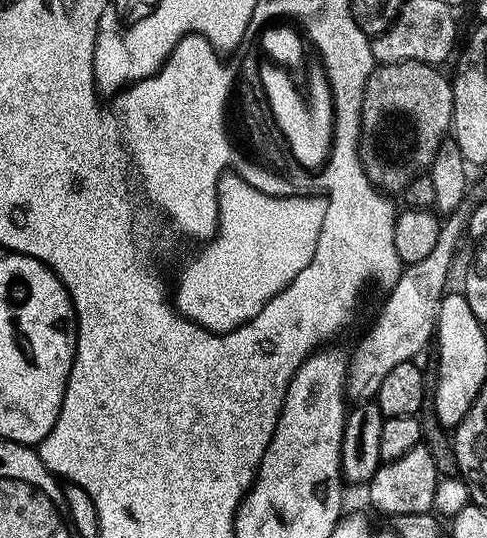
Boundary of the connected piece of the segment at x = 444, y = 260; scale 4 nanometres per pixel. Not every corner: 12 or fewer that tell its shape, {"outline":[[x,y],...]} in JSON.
{"outline":[[471,213],[447,214],[436,246],[389,286],[348,359],[346,395],[375,400],[396,363],[414,361]]}

